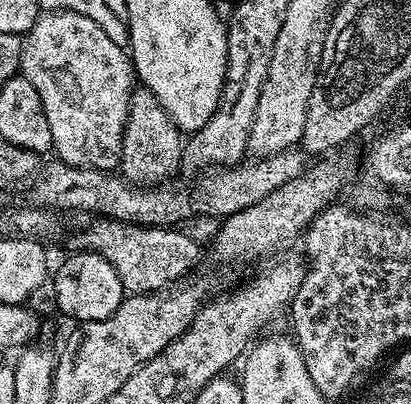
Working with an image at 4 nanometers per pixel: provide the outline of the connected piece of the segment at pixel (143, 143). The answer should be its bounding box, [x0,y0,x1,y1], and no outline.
[118,87,184,186]

